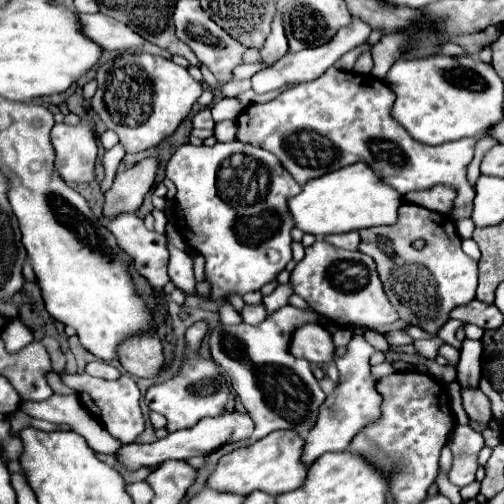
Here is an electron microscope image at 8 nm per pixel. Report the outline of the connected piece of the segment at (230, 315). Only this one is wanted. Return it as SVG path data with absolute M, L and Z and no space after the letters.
M224 304L220 308L220 318L222 318L222 324L240 324L242 318L238 312L234 312L234 308L230 304Z

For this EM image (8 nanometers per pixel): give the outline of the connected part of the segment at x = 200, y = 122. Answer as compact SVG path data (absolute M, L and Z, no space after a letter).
M210 108L200 110L200 112L194 116L192 124L194 124L194 128L208 128L208 130L212 130L212 128L214 128L214 120L212 120L212 116L210 116Z

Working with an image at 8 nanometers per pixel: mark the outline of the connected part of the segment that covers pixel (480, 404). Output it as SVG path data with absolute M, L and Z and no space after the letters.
M462 390L462 400L470 420L488 425L492 419L491 404L480 390Z

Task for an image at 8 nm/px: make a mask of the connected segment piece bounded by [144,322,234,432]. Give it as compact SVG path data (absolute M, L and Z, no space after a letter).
M196 322L192 324L186 334L186 350L184 350L184 362L178 370L178 374L174 378L168 378L160 384L154 384L148 388L148 392L144 394L144 402L150 410L162 414L168 424L166 430L168 432L176 432L182 428L192 428L198 420L208 418L208 416L220 416L226 412L234 410L234 394L230 392L224 376L220 374L220 368L212 362L200 356L200 346L202 340L208 332L208 324L206 322Z

